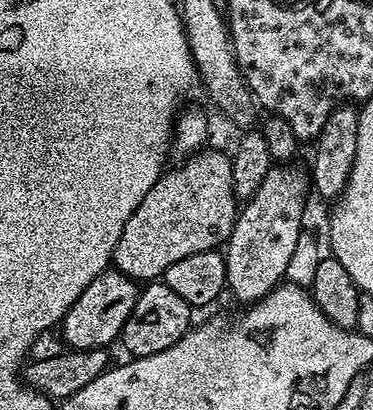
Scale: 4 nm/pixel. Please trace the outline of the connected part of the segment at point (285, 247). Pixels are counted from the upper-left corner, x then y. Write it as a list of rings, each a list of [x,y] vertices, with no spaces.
[[[279,163],[271,168],[261,179],[261,187],[253,191],[251,197],[246,198],[247,205],[238,210],[235,218],[233,231],[225,242],[225,256],[227,259],[227,289],[237,300],[242,303],[254,303],[259,301],[269,291],[273,291],[287,276],[289,258],[293,255],[293,250],[297,248],[299,237],[305,231],[303,225],[303,212],[307,209],[307,189],[309,193],[309,177],[291,163]]]

